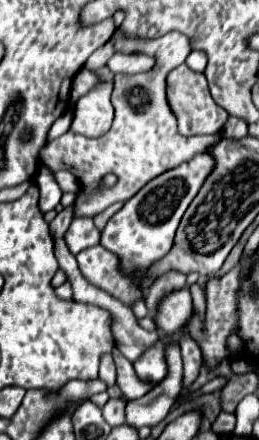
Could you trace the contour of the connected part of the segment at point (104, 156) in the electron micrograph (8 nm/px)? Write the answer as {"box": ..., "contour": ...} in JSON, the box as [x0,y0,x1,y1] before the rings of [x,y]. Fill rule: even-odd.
{"box":[39,29,222,218],"contour":[[[116,29],[112,41],[115,52],[129,55],[132,54],[133,47],[136,47],[134,50],[141,50],[145,54],[155,56],[157,64],[147,74],[137,74],[137,76],[115,74],[115,88],[111,96],[111,102],[115,108],[115,120],[107,134],[103,134],[101,138],[71,138],[71,131],[68,131],[40,150],[39,156],[51,172],[69,170],[79,180],[81,198],[75,200],[75,218],[83,218],[83,216],[93,218],[105,208],[109,208],[113,202],[125,202],[133,198],[147,182],[191,160],[195,154],[207,152],[222,138],[221,133],[185,138],[177,132],[177,118],[165,94],[165,78],[173,68],[183,64],[185,58],[191,54],[191,42],[187,36],[179,32],[167,32],[165,36],[153,38],[153,40],[126,39],[121,30]],[[131,88],[143,88],[149,96],[149,102],[141,108],[129,106],[127,94]],[[107,174],[115,174],[119,178],[113,188],[105,188],[101,184],[103,176]]]}

